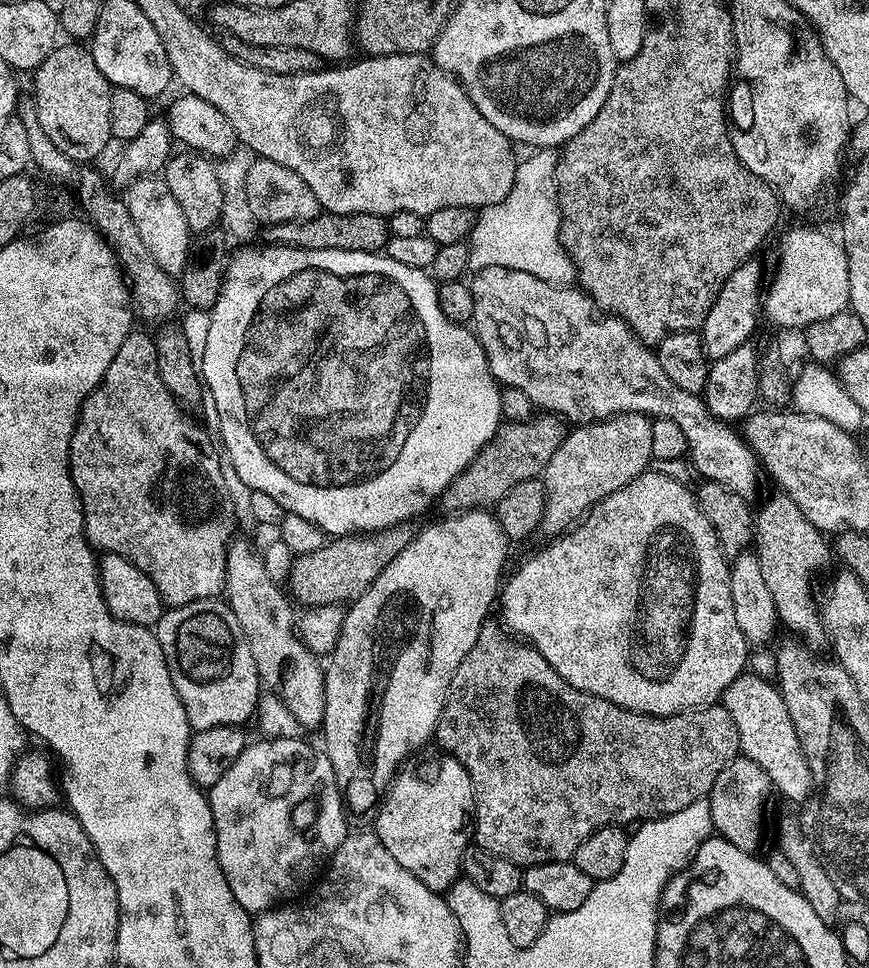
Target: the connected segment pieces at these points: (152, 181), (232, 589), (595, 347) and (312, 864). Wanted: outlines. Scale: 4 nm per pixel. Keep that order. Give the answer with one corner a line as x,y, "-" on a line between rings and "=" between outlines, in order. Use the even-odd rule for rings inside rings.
143,178
137,180
127,191
126,203
130,210
130,218
138,229
138,238
142,238
142,246
162,266
168,276
179,278
188,265
190,249
194,244
193,233
188,230
186,214
182,214
182,206
178,206
178,198
170,194
170,190
160,178
=
240,538
233,539
228,546
226,570
226,603
234,610
234,618
238,618
242,634
246,634
246,642
250,646
250,654
254,654
254,666
261,681
267,687
268,684
272,687
269,689
283,702
286,710
294,714
301,729
319,729
324,723
326,710
324,668
318,657
300,640
298,620
294,612
292,616
293,601
286,595
283,587
280,589
272,581
259,554
=
486,266
475,269
470,287
474,294
472,324
488,359
492,376
507,387
522,390
537,409
565,418
571,425
591,424
619,416
622,412
643,412
650,418
673,420
686,434
690,460
696,463
703,479
720,484
727,492
738,494
749,502
755,501
760,488
762,465
747,440
731,423
720,420
708,409
697,393
682,390
666,378
666,370
658,362
655,351
617,316
598,314
596,303
588,293
576,286
561,286
542,282
526,270
510,270
506,266
=
260,738
257,741
253,748
251,745
242,749
236,763
210,789
222,874
228,876
234,898
238,898
250,914
267,912
269,908
299,897
313,883
321,865
342,846
350,831
350,825
344,821
346,809
340,787
332,775
330,758
319,747
308,748
304,738

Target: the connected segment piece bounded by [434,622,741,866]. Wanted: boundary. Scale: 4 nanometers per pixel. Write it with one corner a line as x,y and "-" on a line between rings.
486,622
478,634
478,642
462,658
462,666
454,674
448,687
446,702
442,706
442,714
436,723
435,743
440,743
447,755
453,758
466,770
472,783
472,795
476,798
474,809
474,844
484,848
490,854
506,858
510,862
521,866
533,864
549,864
559,860
571,861
574,850
594,830
604,827
605,824
617,826
635,825
637,822
656,820
659,816
669,816
690,802
698,802
709,795
714,786
715,778
732,760
741,755
738,742
738,729
734,727
734,718
719,703
710,704
703,708
694,708
691,712
679,712
673,716
651,716
634,710
626,710
606,698
598,698
589,692
578,690
570,686
551,666
542,658
537,648
527,642
521,642
515,635
509,634
503,627

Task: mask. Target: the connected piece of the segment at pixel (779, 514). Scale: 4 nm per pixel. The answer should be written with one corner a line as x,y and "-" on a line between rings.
776,494
760,513
755,513
754,548
760,557
766,586
774,597
776,619
790,631
800,632
799,639
809,640
804,641
809,645
825,643
826,640
822,612
812,593
812,579
827,566
828,556
830,560
830,544
824,540
827,540
825,533
804,517
789,496

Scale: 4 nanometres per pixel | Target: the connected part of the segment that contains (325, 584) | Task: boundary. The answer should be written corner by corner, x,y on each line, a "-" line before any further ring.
377,530
371,534
353,534
332,538
313,552
297,555
288,576
287,587
297,605
317,608
327,604
351,602
360,596
382,574
382,570
398,555
406,543
398,531

